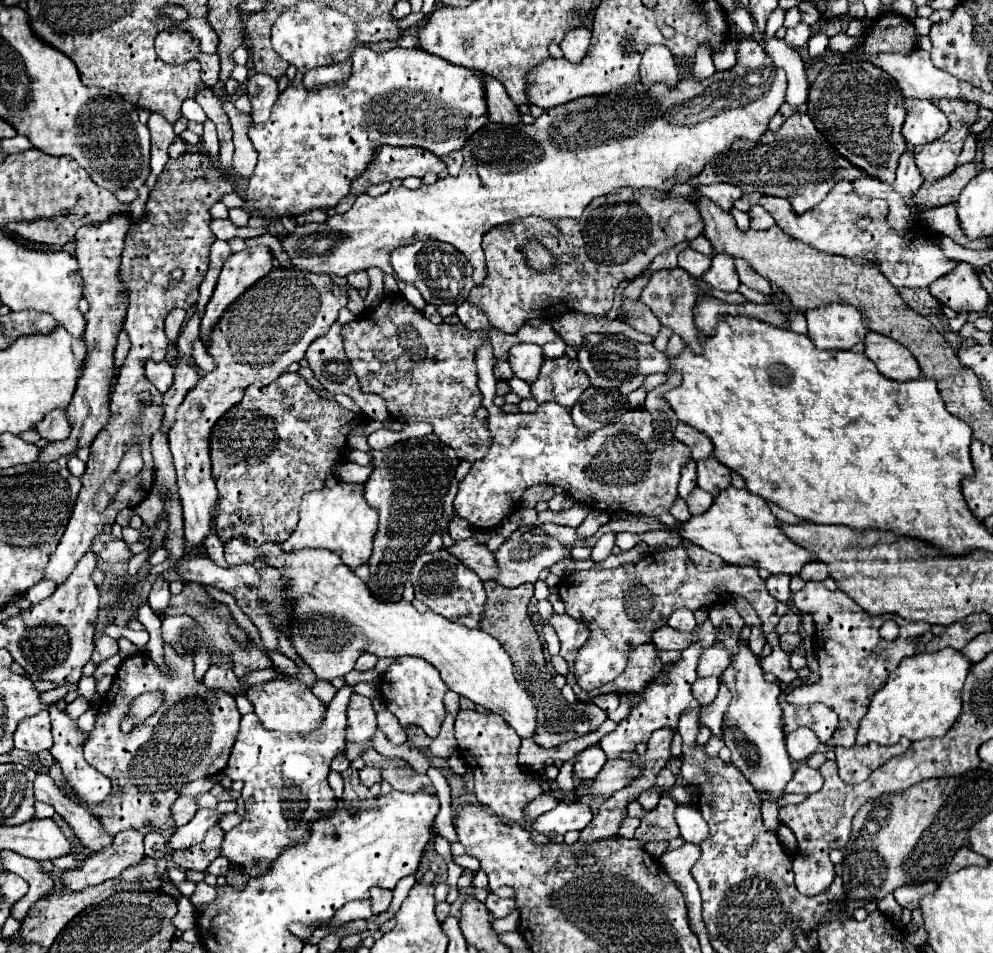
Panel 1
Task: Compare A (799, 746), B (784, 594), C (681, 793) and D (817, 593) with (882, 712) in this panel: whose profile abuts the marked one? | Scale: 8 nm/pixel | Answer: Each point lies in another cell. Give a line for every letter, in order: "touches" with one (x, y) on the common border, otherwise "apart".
A: apart
B: apart
C: apart
D: touches (878, 690)

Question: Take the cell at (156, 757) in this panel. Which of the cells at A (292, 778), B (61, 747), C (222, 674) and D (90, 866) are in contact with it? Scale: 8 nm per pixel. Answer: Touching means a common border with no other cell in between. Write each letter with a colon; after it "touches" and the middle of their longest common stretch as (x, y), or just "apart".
A: touches (232, 746)
B: touches (96, 768)
C: touches (217, 690)
D: touches (126, 829)

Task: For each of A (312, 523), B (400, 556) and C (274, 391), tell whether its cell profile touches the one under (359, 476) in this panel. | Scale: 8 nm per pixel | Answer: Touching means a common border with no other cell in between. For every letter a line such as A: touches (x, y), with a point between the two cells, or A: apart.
A: touches (350, 482)
B: touches (369, 474)
C: touches (336, 463)

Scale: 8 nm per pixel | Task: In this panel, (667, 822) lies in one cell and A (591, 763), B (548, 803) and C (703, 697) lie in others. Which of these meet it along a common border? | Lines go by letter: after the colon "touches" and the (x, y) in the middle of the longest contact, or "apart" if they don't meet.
A: apart
B: apart
C: apart

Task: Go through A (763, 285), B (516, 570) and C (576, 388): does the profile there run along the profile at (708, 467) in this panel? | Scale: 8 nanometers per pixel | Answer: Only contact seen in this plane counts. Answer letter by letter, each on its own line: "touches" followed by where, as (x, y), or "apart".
A: apart
B: apart
C: apart

